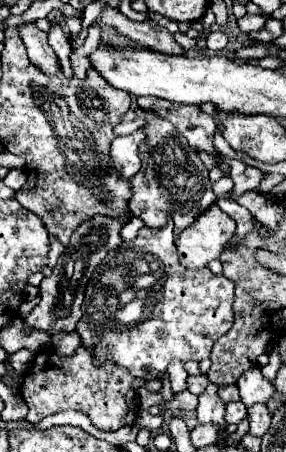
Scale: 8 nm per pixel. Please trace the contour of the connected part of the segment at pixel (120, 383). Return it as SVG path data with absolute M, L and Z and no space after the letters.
M80 345L74 355L60 357L52 347L36 353L34 363L22 375L20 393L26 401L30 413L28 421L38 423L46 415L76 409L86 413L92 423L102 431L118 431L120 427L134 425L138 405L136 405L136 391L144 387L144 379L136 379L128 373L128 369L116 365L114 361L106 361L104 365L94 365L92 351Z

